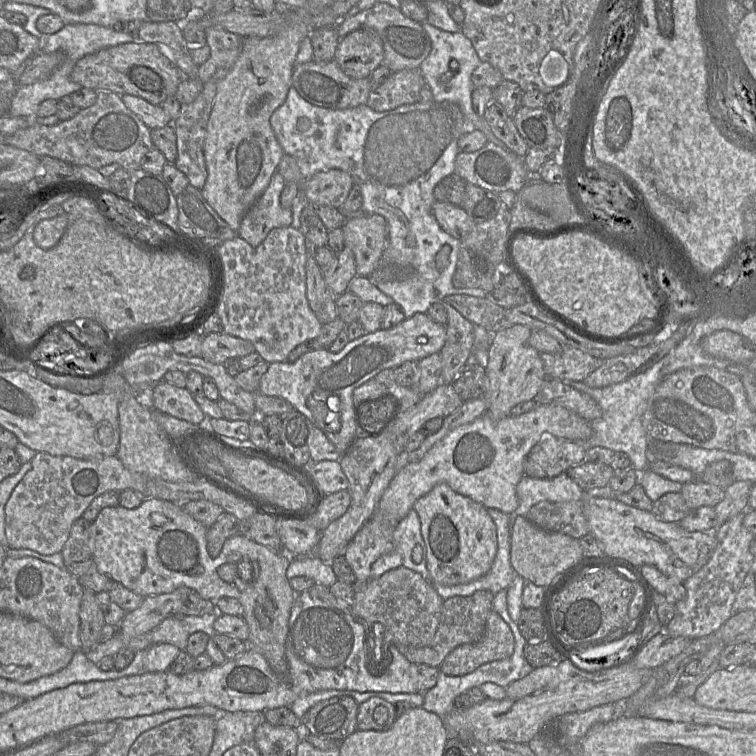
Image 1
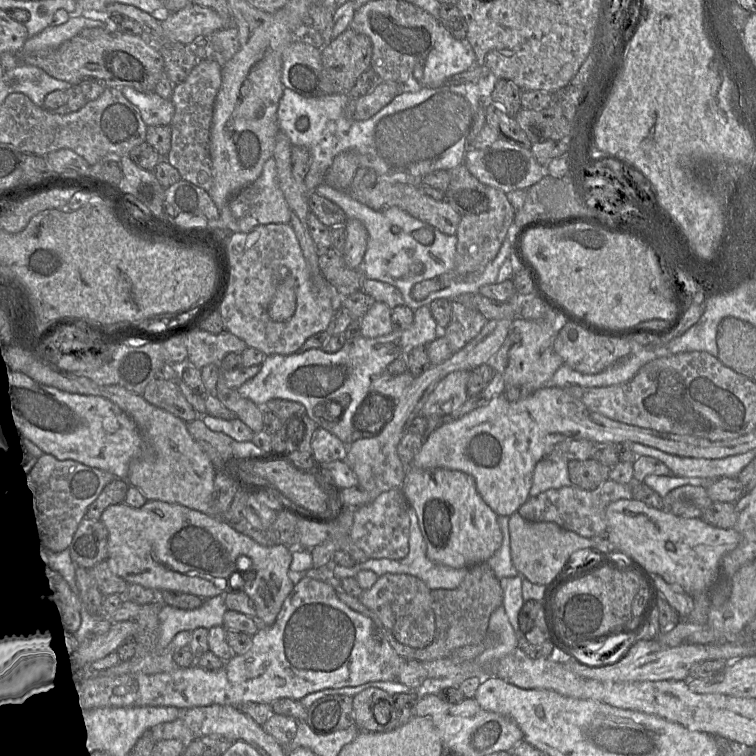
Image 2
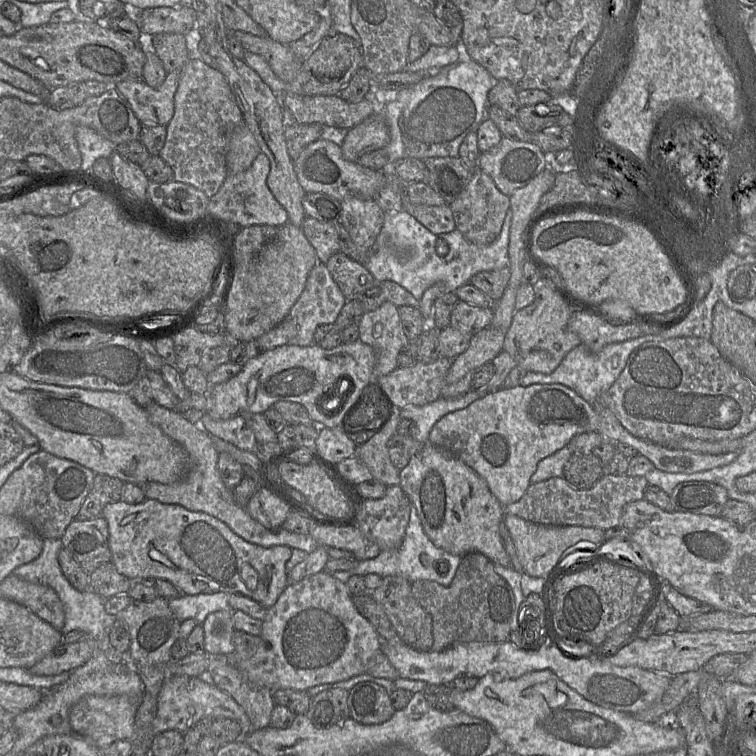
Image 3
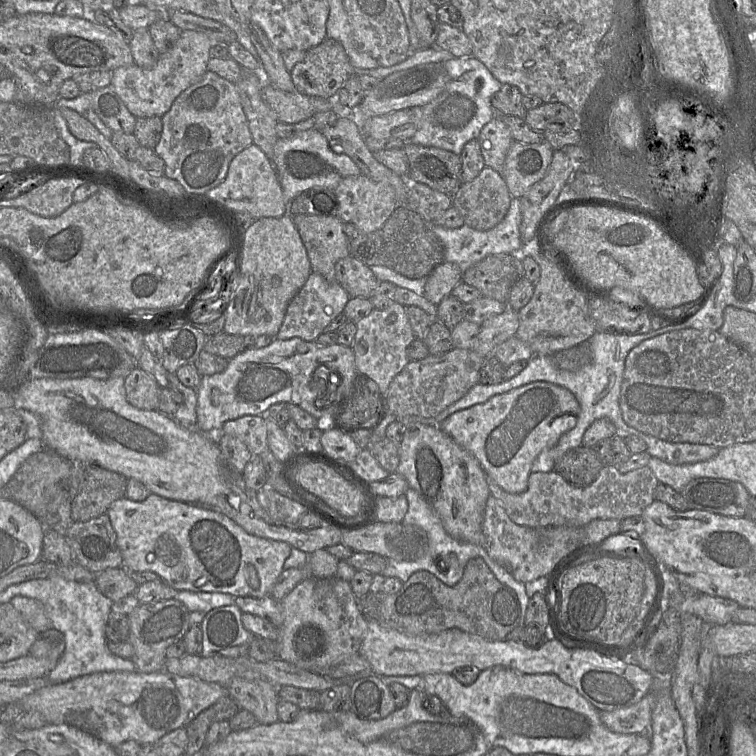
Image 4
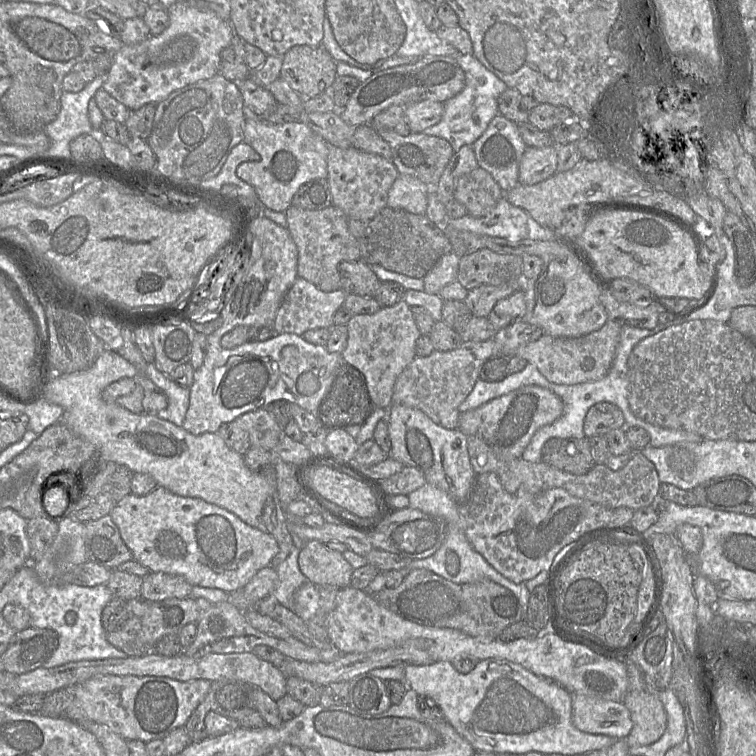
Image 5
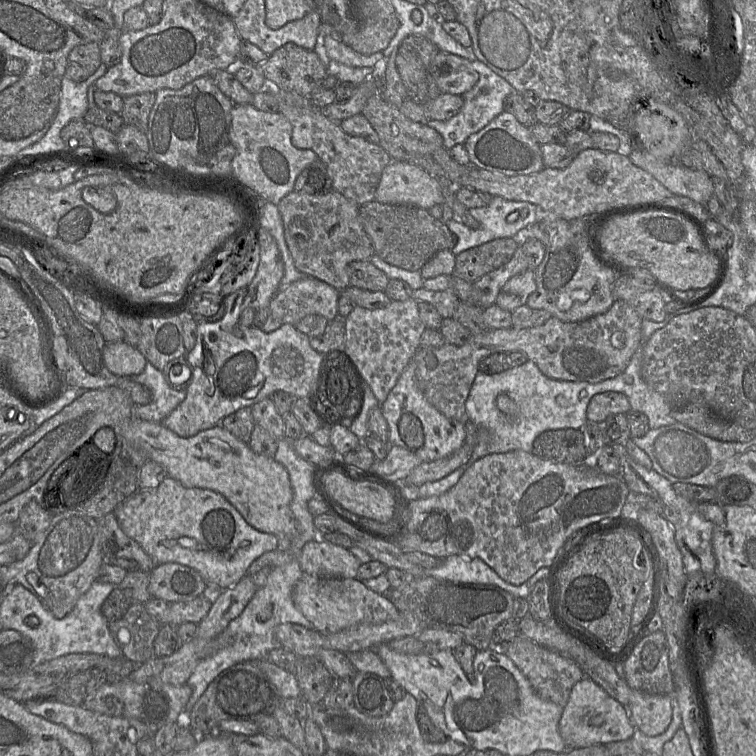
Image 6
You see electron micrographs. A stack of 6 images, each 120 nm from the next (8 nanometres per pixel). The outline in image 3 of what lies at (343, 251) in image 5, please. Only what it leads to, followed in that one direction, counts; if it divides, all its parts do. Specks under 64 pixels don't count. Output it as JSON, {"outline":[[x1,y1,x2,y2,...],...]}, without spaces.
{"outline":[[305,217,301,228,320,262,326,264,333,254,340,251,338,233,333,224]]}

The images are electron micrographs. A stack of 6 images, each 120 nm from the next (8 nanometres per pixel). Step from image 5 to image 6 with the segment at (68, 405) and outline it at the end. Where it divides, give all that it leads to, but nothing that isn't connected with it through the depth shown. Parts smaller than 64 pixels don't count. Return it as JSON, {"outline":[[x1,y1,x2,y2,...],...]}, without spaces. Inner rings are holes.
{"outline":[[125,341,105,342,103,361,107,369,118,376,138,375,147,363,143,354],[134,418,125,427,123,440,129,447,145,452,149,460,160,464,169,477,185,487,209,489,223,495,255,529,274,535,284,534,291,540,295,537,296,527,291,511,293,490,286,468,272,457,254,453,247,443,236,438,221,424,183,438,159,422]]}

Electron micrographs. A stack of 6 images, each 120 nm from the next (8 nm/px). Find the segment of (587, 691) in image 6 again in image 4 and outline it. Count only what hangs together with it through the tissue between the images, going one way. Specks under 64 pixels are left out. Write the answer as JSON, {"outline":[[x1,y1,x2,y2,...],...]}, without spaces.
{"outline":[[650,691,633,705,612,711,600,711,601,721,616,733,649,735,655,701,656,693]]}

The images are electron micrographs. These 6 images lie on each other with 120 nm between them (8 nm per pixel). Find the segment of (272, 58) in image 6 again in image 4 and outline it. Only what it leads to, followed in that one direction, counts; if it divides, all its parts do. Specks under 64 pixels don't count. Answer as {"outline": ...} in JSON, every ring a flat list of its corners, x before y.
{"outline":[[325,38,319,45,306,51,305,57,290,71,296,90,304,95,331,98,352,76,353,67,343,46,336,40]]}

